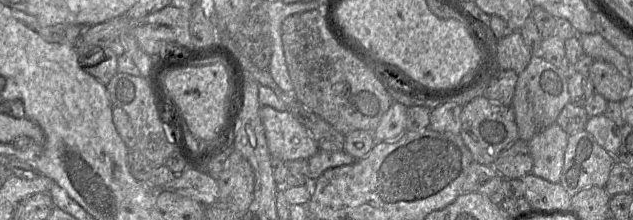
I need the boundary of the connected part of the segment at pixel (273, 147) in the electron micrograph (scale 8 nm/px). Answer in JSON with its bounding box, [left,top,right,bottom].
[259,106,319,161]

